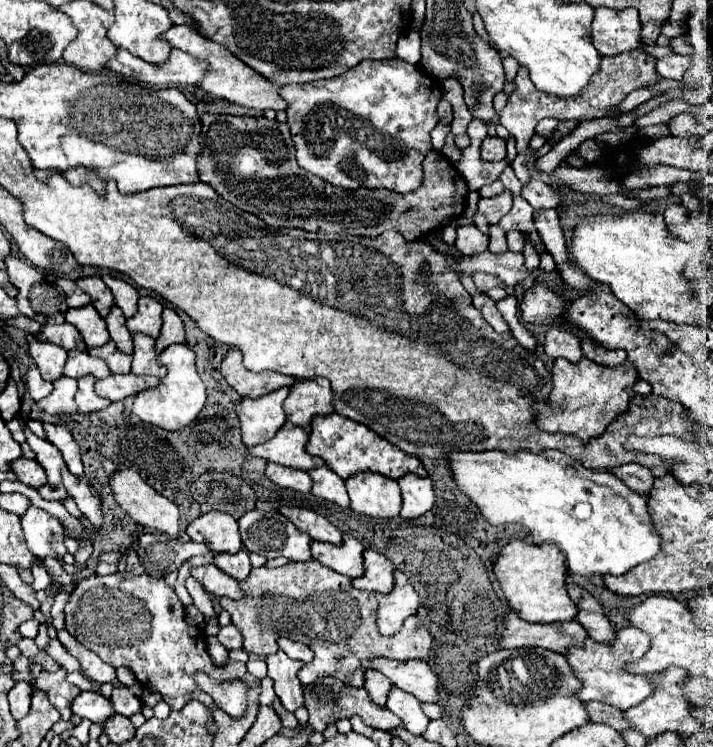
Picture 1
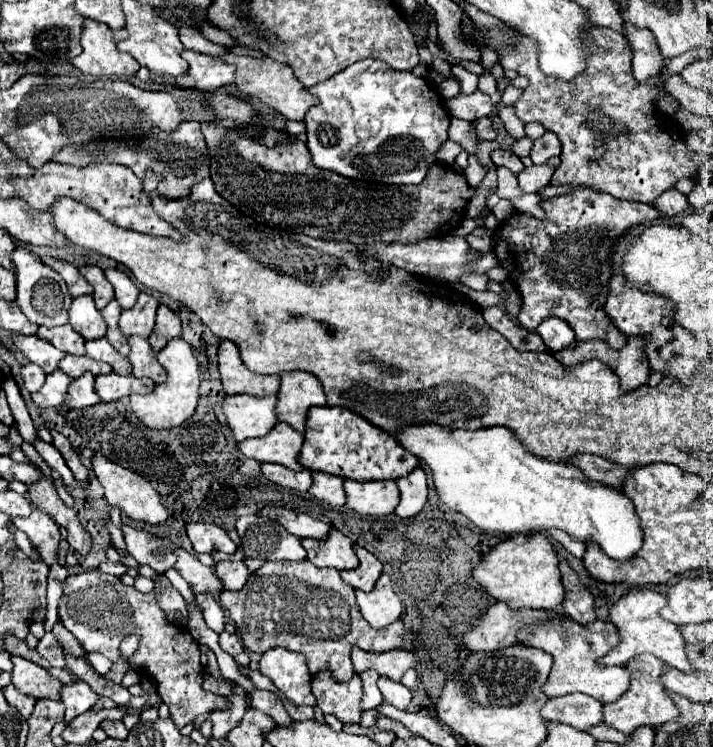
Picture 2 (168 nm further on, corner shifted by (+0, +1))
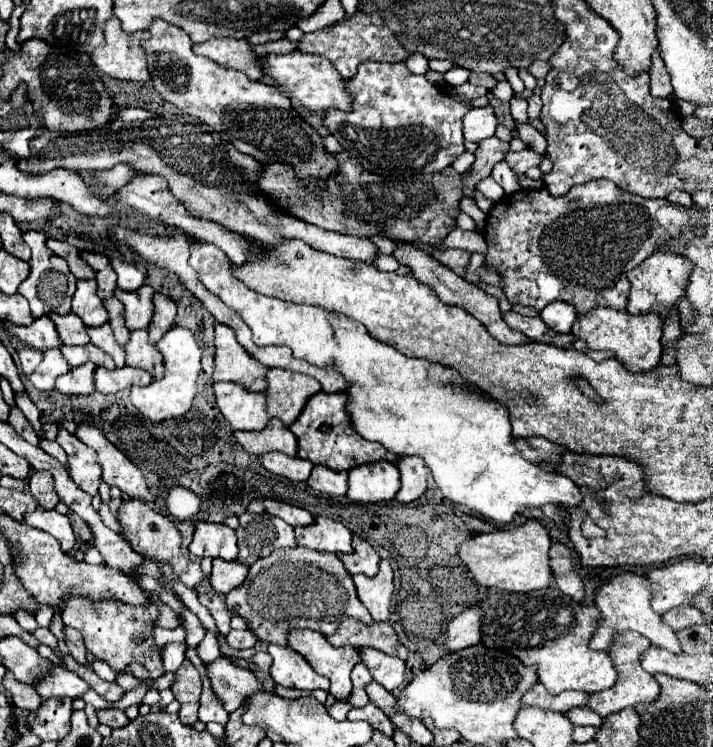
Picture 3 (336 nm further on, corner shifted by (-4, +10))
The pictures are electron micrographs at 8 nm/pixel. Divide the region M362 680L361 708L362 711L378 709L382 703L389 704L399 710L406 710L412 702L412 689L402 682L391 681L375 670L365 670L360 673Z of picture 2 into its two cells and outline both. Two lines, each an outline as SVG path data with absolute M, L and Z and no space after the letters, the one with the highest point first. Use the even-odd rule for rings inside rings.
M365 670L365 672L360 673L362 680L362 692L363 697L361 697L361 708L362 711L368 711L371 709L378 709L378 706L384 703L382 694L377 687L377 681L380 675L376 673L375 670Z
M380 675L377 681L384 703L398 708L399 710L406 710L412 702L412 689L407 688L402 682L391 681L388 677Z

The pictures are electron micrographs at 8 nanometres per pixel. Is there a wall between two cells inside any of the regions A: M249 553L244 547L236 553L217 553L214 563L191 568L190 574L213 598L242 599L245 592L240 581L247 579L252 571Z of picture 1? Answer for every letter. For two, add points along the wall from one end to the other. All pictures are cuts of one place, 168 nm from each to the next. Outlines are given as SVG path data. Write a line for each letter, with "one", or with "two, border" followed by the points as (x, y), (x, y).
A: two, border (213, 564), (226, 574), (239, 581)

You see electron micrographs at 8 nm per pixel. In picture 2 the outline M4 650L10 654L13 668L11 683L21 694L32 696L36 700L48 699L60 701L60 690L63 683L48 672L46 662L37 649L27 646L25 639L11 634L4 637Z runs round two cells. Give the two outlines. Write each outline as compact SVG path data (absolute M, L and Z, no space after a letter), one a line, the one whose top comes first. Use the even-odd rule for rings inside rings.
M11 634L6 635L6 637L4 637L4 650L10 655L26 658L26 660L42 666L42 668L50 668L49 662L46 662L46 660L38 654L37 649L32 650L29 648L25 639L19 639Z
M10 655L13 668L11 683L21 694L32 696L36 700L48 699L60 701L60 690L63 683L38 664L21 656Z

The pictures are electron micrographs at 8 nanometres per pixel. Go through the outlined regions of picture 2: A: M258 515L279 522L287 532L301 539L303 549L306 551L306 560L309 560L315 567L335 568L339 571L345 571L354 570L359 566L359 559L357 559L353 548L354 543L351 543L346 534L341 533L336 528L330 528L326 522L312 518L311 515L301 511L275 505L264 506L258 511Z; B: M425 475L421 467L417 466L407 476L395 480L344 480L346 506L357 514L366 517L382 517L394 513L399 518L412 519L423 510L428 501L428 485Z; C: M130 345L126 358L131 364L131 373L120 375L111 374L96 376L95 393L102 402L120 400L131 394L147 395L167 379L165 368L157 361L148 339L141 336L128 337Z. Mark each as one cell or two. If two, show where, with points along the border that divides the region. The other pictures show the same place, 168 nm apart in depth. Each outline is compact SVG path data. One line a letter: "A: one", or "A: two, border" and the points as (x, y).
A: two, border (330, 528), (329, 533), (323, 539), (315, 539), (313, 537), (301, 539)
B: two, border (394, 480), (399, 492), (399, 500), (393, 510), (394, 512)
C: two, border (130, 373), (136, 377), (148, 377), (155, 384)

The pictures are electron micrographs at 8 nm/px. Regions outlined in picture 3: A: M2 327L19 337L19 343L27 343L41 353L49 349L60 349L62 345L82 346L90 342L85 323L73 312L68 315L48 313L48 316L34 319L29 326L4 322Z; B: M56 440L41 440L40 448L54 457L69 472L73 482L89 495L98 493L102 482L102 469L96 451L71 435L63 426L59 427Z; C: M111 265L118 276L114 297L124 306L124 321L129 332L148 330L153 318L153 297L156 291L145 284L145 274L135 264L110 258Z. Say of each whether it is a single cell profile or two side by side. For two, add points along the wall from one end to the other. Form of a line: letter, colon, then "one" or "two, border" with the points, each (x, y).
A: two, border (48, 315), (56, 330), (63, 344)
B: two, border (56, 439), (56, 443), (66, 454), (69, 472)
C: two, border (144, 284), (130, 291), (116, 288)

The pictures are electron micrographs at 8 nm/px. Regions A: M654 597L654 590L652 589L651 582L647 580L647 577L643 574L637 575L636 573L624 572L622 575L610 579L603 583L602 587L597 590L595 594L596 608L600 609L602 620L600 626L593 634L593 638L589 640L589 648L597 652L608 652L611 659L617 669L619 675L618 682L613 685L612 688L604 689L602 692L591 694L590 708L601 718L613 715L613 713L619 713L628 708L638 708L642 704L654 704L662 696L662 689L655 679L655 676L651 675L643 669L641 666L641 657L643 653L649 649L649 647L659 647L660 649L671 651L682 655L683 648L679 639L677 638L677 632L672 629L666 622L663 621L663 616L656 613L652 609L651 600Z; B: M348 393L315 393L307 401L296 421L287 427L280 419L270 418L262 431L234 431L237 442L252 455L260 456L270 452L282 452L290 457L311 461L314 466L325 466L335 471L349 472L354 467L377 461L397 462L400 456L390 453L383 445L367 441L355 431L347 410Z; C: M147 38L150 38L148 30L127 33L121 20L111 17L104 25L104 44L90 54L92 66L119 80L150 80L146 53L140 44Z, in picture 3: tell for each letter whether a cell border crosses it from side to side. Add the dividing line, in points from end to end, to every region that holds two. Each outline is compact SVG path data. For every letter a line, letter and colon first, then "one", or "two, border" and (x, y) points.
A: two, border (652, 645), (637, 632), (624, 631), (614, 641), (608, 652)
B: two, border (290, 427), (297, 441), (296, 456)
C: one

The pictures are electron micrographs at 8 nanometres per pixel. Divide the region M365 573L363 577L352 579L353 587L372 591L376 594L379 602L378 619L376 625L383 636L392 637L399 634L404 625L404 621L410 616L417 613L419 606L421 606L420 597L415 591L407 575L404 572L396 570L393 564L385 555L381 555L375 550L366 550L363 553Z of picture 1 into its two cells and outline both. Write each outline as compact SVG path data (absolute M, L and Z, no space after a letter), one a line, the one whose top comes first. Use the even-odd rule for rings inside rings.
M375 550L364 551L363 560L365 573L363 577L352 579L353 587L375 594L389 593L394 586L395 564Z
M394 571L394 586L387 593L376 594L379 602L376 625L383 636L399 634L404 621L417 613L420 597L404 572Z

